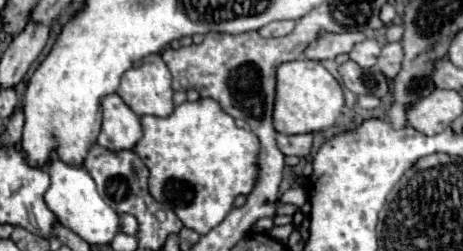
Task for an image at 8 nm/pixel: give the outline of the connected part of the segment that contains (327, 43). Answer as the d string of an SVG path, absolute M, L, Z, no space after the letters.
M332 33L332 35L324 35L306 49L306 57L316 59L316 61L334 59L340 53L350 53L352 47L356 43L360 43L360 41L364 41L364 39L366 39L364 33L340 33L340 35Z

